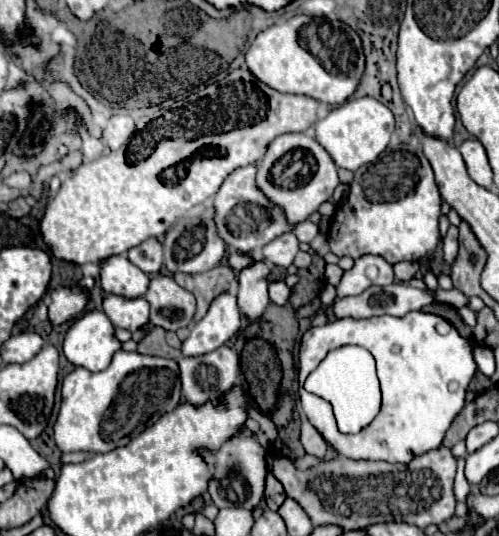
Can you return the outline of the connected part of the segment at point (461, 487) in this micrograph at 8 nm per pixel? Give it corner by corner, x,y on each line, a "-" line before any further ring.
461,458
457,462
457,476
455,476
455,498
457,498
457,502
465,502
469,492
471,492
469,484
467,484
467,480
463,476
463,466
465,466
465,460

